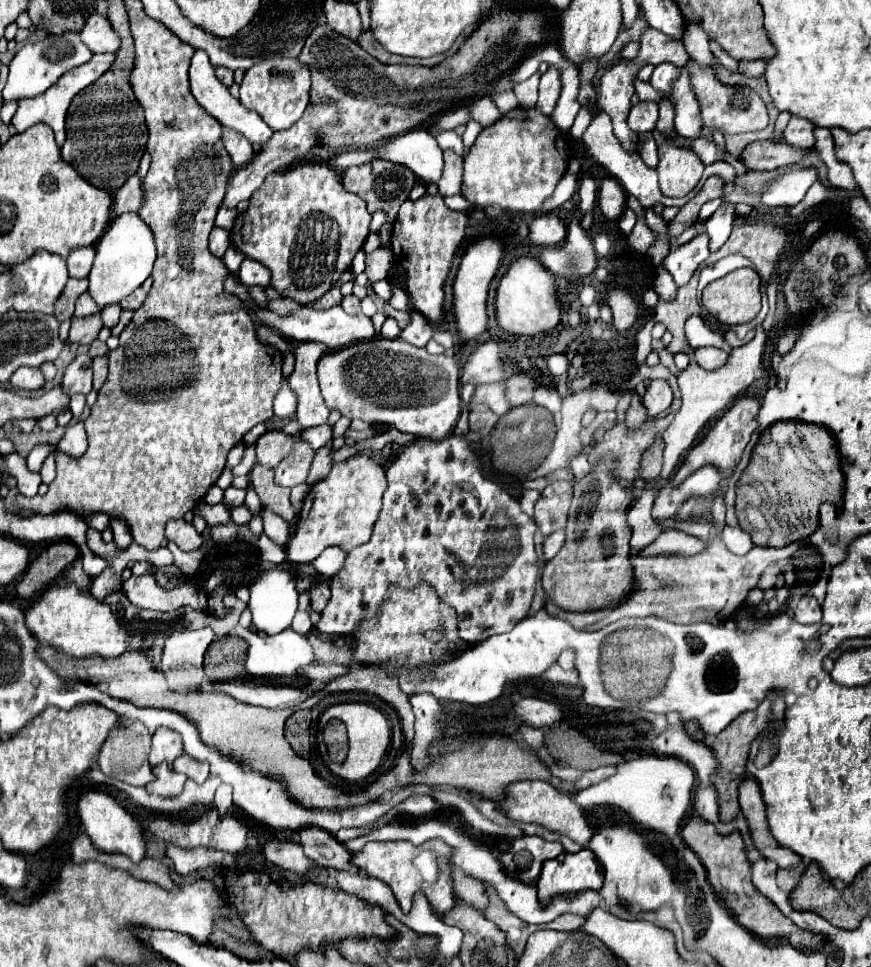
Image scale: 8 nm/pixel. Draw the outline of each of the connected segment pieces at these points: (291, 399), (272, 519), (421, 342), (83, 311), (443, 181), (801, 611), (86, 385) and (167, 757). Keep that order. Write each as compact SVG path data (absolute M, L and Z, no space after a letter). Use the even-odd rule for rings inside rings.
M284 383L284 387L278 391L274 399L274 415L276 417L290 417L296 413L296 393Z
M269 509L262 510L262 519L264 519L264 533L278 545L286 545L290 539L290 525L276 513Z
M412 311L410 315L410 323L408 327L400 333L400 337L416 347L426 347L426 343L432 339L434 335L434 329L432 325L418 313L418 311Z
M82 293L82 297L76 299L76 317L88 317L88 315L94 315L98 311L100 311L100 307L94 303L94 299L88 293Z
M444 151L444 173L438 181L440 193L444 197L460 193L462 187L462 157L454 151Z
M802 597L798 601L798 607L794 611L794 619L798 623L820 623L822 619L822 607L818 605L818 601L814 597Z
M78 353L74 361L68 365L64 379L62 379L62 389L68 395L82 393L88 395L92 389L92 357L88 353Z
M160 727L154 735L152 735L152 751L150 751L150 765L160 765L160 763L168 763L172 765L172 761L182 753L182 739L180 735L176 735L176 731L168 729L168 727Z

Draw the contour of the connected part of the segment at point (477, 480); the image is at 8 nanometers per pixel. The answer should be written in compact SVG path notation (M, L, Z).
M450 435L442 441L428 441L428 439L418 439L414 441L412 445L408 447L402 447L396 455L394 455L394 461L390 463L390 467L386 469L386 477L388 477L388 489L384 493L384 507L380 511L380 517L374 525L374 533L372 533L372 539L356 549L352 549L348 553L348 563L344 563L344 567L330 579L330 591L332 591L332 597L330 597L330 603L324 607L324 611L320 613L320 621L316 623L316 629L320 633L328 633L328 635L348 635L348 633L354 633L356 627L364 621L364 619L372 619L374 615L378 615L380 611L380 603L384 599L388 599L388 587L390 585L398 585L398 587L404 587L404 589L412 589L412 587L418 587L420 583L428 583L430 587L436 589L436 595L440 597L442 603L450 605L454 611L456 611L456 619L458 619L458 635L464 643L478 643L478 641L484 641L492 635L498 635L498 633L506 633L510 631L518 621L522 621L528 611L530 611L530 605L532 605L532 597L534 597L534 587L536 587L536 579L538 579L538 555L536 555L536 549L534 549L534 533L536 533L536 523L520 509L520 503L510 497L500 485L492 483L492 481L486 481L484 475L482 475L482 469L480 469L480 461L478 457L474 455L474 451L470 449L470 443L466 441L466 437L458 437L458 435Z

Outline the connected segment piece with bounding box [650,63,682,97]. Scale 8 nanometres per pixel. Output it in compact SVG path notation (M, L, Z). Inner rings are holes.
M660 63L654 69L654 75L650 79L650 85L668 97L670 95L670 89L672 89L672 85L674 85L674 81L676 81L676 77L678 77L680 71L682 69L676 67L676 65L672 65L672 63Z

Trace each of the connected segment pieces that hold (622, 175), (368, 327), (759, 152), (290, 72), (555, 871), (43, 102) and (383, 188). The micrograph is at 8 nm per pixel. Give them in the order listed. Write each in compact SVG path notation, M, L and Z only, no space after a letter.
M598 113L598 115L594 117L592 125L590 125L590 127L586 129L586 133L582 135L582 141L584 141L584 147L588 149L588 155L594 159L594 163L598 163L598 165L604 167L606 171L610 171L610 173L622 183L624 191L626 191L628 195L634 195L634 197L640 201L642 207L652 207L656 201L664 203L666 207L684 207L684 205L696 195L696 191L702 187L704 179L708 179L710 175L722 175L726 181L728 181L728 179L732 179L732 181L736 179L736 169L734 169L732 165L728 165L728 163L712 163L712 165L708 165L708 167L704 169L704 177L702 177L700 185L698 185L692 193L688 193L686 197L670 199L670 197L664 197L664 195L660 193L656 171L650 169L650 167L640 159L640 155L628 153L628 151L620 145L620 141L614 137L614 133L612 133L612 121L610 121L610 117L608 117L606 113Z
M341 305L322 309L322 311L312 309L312 307L300 307L298 311L292 311L288 317L278 317L274 311L260 309L260 307L256 307L254 311L248 311L248 313L258 317L262 321L262 325L276 329L284 337L290 337L290 339L296 339L296 341L320 341L320 343L326 343L330 349L342 349L346 345L352 345L352 343L358 343L358 341L364 341L364 339L372 339L376 335L370 317L348 315Z
M760 141L760 143L750 143L744 149L740 161L750 171L774 171L774 169L796 167L806 153L808 151L796 149L788 143Z
M272 57L264 59L262 63L246 71L244 81L240 85L240 103L248 109L254 109L272 131L280 131L292 127L302 117L308 105L308 91L310 91L308 67L300 65L298 59Z
M590 849L578 853L562 853L542 867L538 879L538 899L548 903L556 895L600 889L604 883L602 865Z
M112 53L94 55L88 63L80 65L80 67L76 67L76 69L72 69L72 71L66 71L66 73L64 73L48 91L44 91L42 95L36 95L36 97L30 97L30 99L22 99L22 101L20 101L20 107L18 107L18 111L16 111L16 115L12 117L12 125L22 133L22 131L26 131L28 127L32 127L32 125L36 125L36 123L46 123L46 125L50 125L50 127L54 129L54 133L56 133L56 143L62 147L64 141L66 141L66 129L64 129L66 123L64 123L64 121L66 121L66 111L68 111L70 101L74 99L76 93L80 93L84 87L92 85L100 75L104 75L104 73L112 67L114 59L116 59L116 57L114 57Z
M380 159L368 163L368 165L362 165L362 167L350 167L344 173L344 187L348 191L360 195L366 201L370 213L382 209L390 223L396 219L400 205L408 199L414 183L416 183L416 177L412 175L412 171L408 171L408 167L388 163L388 161L380 161Z

